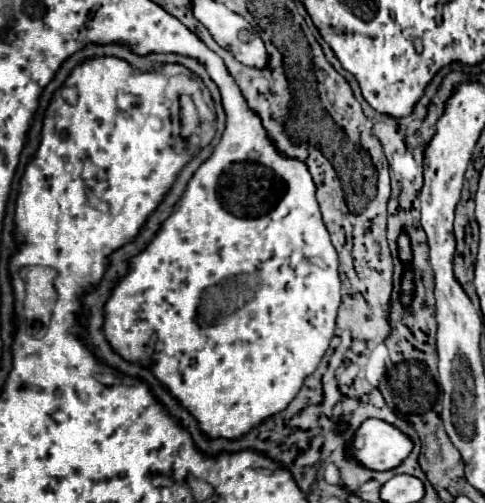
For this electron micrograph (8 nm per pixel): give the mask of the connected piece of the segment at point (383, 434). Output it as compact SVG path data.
M367 419L351 443L351 453L357 461L375 471L395 469L407 459L411 449L413 441L383 419Z

